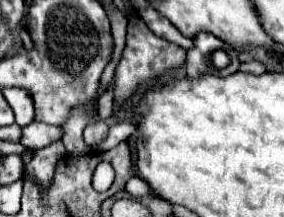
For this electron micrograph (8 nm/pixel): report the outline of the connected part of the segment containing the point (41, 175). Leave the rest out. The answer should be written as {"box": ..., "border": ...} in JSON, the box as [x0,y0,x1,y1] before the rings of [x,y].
{"box":[25,141,67,191],"border":[[[55,141],[49,147],[35,151],[31,161],[25,165],[27,177],[33,179],[41,191],[47,191],[47,187],[51,185],[51,179],[55,175],[55,165],[65,153],[67,151],[61,141]]]}

